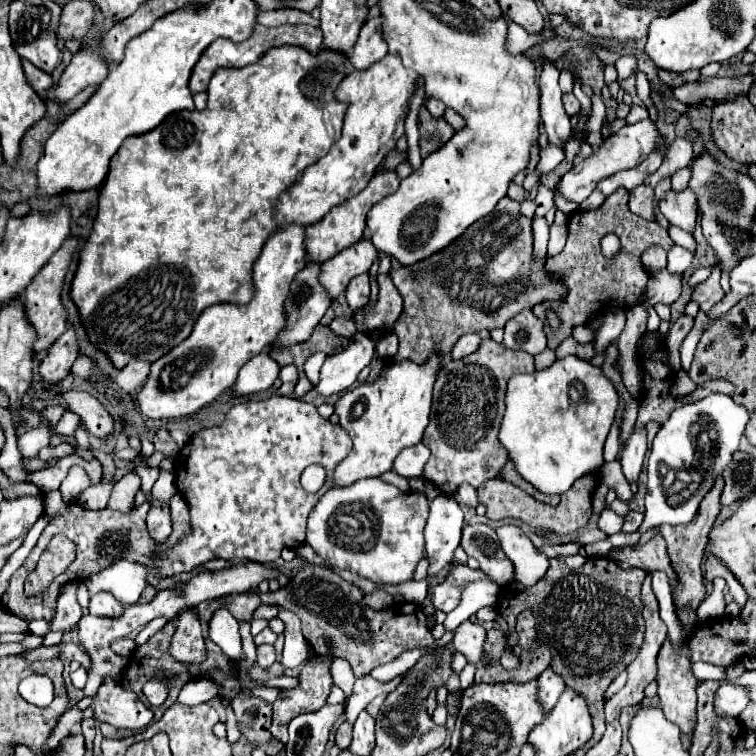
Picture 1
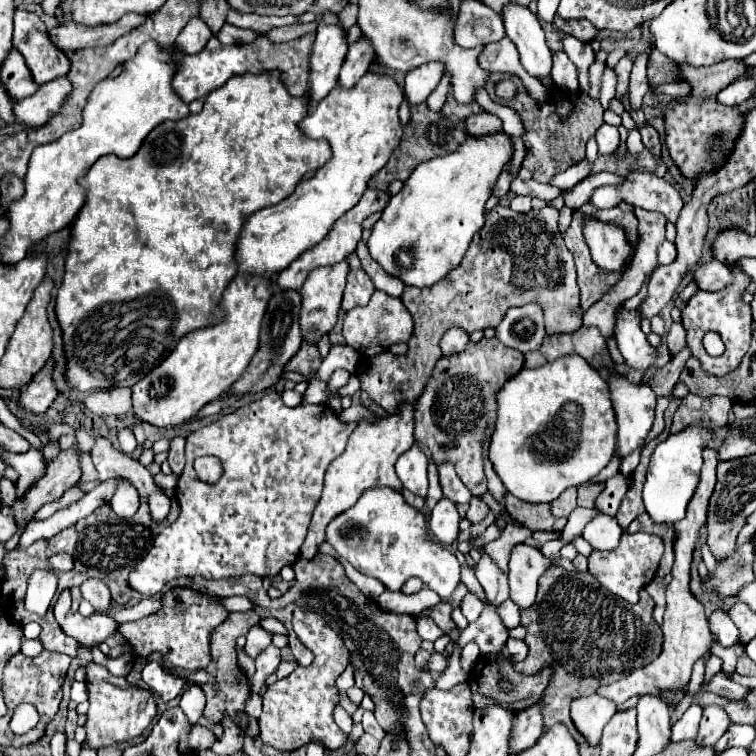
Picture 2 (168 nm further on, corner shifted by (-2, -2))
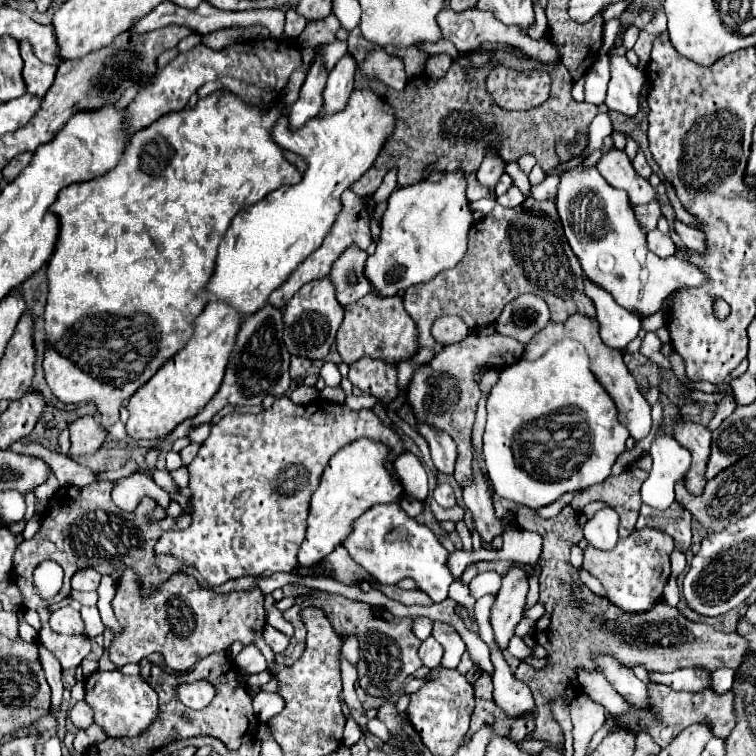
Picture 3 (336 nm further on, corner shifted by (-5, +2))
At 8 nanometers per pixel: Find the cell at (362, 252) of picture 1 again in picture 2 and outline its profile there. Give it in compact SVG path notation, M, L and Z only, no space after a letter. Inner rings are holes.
M339 262L335 266L323 266L317 270L311 270L307 276L303 288L299 290L301 294L301 310L299 310L299 326L301 326L301 336L303 342L307 344L317 344L325 334L329 334L337 322L337 314L341 308L341 296L343 296L343 286L347 278L347 262Z

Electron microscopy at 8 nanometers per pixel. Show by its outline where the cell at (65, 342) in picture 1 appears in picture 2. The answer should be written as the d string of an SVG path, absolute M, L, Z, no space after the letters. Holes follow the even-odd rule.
M47 362L45 368L39 374L35 374L35 378L27 384L27 388L21 390L17 404L25 412L43 414L51 406L51 402L55 400L57 392L55 392L53 380L51 380L51 370L53 370L53 362Z

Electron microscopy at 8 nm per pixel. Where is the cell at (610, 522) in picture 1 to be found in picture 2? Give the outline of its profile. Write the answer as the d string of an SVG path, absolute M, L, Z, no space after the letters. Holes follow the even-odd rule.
M599 514L595 516L583 530L583 538L595 548L595 550L615 550L619 544L623 530L617 524L617 520L613 516L605 516Z

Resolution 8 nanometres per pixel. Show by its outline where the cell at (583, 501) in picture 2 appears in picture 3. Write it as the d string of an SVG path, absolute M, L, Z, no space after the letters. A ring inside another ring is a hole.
M650 454L642 456L626 468L620 476L610 476L606 482L600 482L598 486L590 486L590 490L584 490L580 494L574 494L570 506L574 510L583 510L588 502L602 500L610 508L614 508L620 516L620 538L628 536L634 530L634 524L638 520L638 512L642 506L640 500L640 486L648 478L652 466Z

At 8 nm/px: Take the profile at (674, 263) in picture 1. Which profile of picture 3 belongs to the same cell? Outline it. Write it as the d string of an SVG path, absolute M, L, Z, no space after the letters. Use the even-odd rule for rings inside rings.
M650 230L648 232L648 248L660 258L668 258L676 252L676 246L674 246L672 238L662 234L660 230Z

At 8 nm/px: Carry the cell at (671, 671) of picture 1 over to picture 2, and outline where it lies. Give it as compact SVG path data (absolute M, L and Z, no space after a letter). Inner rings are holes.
M713 448L703 450L701 480L697 484L693 498L689 500L685 520L675 524L675 530L677 530L675 566L673 566L673 580L667 586L667 610L665 610L665 622L661 626L665 640L663 640L663 650L661 650L659 658L655 658L655 662L651 662L649 666L639 668L639 670L631 672L629 676L621 678L609 686L601 686L597 690L599 696L607 696L613 702L621 704L621 702L625 702L625 698L631 698L634 695L653 694L660 697L659 693L665 690L683 690L689 684L693 664L707 652L709 642L711 642L711 630L709 630L709 624L705 618L703 604L689 590L689 566L693 560L691 556L693 556L695 542L699 540L699 530L707 518L707 502L709 502L713 486L715 486L715 468L717 468L715 450Z

